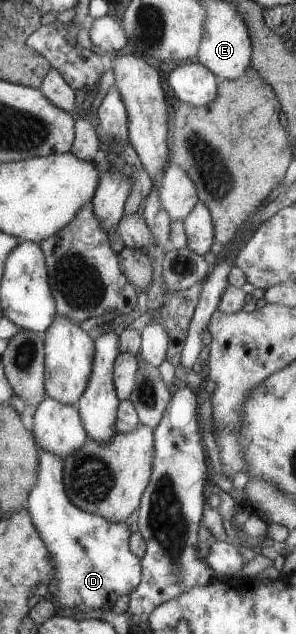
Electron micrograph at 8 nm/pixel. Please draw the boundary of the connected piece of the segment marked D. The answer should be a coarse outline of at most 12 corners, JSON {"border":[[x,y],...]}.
{"border":[[37,449],[24,507],[56,565],[48,597],[111,610],[141,576],[125,522],[78,509]]}

